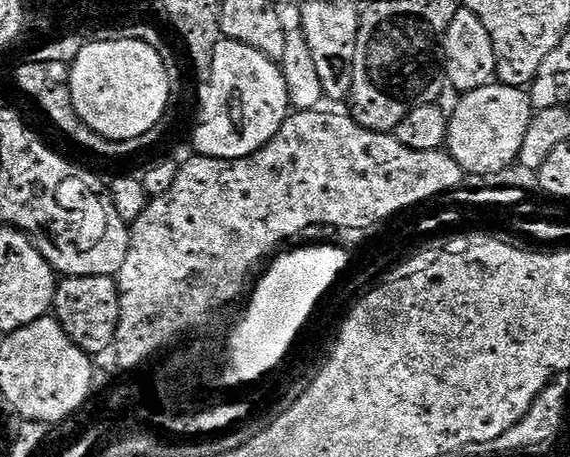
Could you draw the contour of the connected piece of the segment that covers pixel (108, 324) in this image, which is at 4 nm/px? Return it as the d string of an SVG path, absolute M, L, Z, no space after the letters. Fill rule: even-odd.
M92 275L63 278L54 293L52 311L70 339L87 355L97 357L101 351L115 346L122 317L122 297L113 278Z

